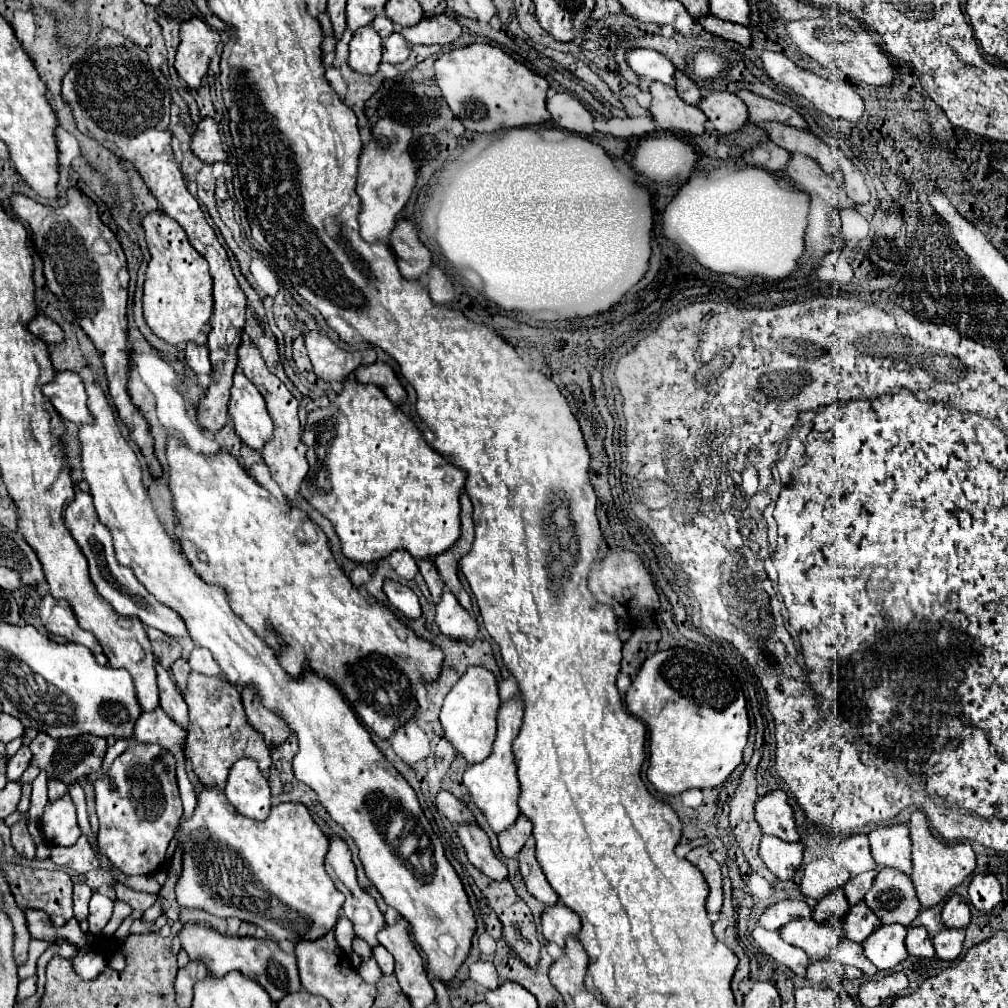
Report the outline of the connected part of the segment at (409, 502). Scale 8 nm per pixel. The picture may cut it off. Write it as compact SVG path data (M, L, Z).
M347 381L335 403L309 413L301 441L307 445L311 467L299 493L335 525L345 557L371 563L385 559L391 551L405 549L415 559L433 559L459 539L459 489L465 473L439 455L425 441L415 421L393 405L377 385Z

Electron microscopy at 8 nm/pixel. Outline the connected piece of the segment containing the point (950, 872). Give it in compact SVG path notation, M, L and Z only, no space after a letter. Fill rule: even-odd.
M915 811L911 815L909 821L909 831L911 831L911 843L913 843L913 873L911 873L911 881L915 885L917 897L921 901L923 907L933 907L937 905L941 899L945 899L955 887L959 887L967 877L971 877L971 873L975 871L975 853L971 849L969 843L943 843L941 839L937 839L931 829L929 823L925 819L925 815L921 811Z

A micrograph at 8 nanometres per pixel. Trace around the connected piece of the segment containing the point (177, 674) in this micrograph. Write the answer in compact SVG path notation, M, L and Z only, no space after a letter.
M179 659L175 665L173 665L173 677L175 677L175 683L177 687L185 693L187 691L187 677L191 673L191 667L185 659Z

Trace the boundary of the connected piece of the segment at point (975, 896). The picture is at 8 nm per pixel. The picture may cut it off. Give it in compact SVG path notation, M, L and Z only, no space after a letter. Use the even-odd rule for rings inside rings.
M975 875L969 885L969 901L979 911L991 911L1001 901L1001 885L995 875Z

